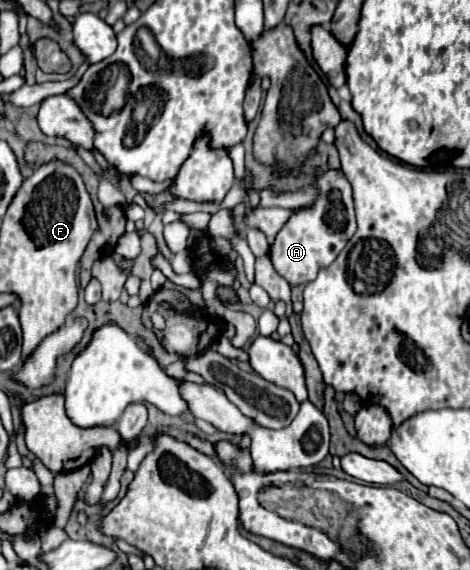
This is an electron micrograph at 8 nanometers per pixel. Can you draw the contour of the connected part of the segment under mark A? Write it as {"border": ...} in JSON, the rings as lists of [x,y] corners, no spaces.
{"border":[[[315,169],[315,187],[319,189],[317,199],[311,207],[293,209],[287,223],[275,235],[273,245],[269,247],[269,257],[273,269],[287,279],[289,285],[307,285],[319,273],[319,269],[329,267],[335,257],[343,251],[347,241],[353,237],[357,229],[355,207],[353,207],[353,191],[351,183],[339,169]]]}

